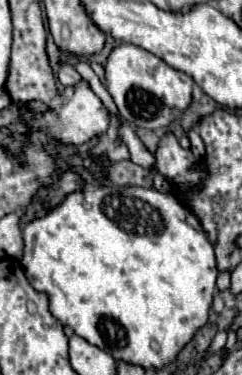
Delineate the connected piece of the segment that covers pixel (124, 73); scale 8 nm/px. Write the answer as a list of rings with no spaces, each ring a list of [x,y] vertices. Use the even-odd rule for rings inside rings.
[[[119,45],[113,49],[105,63],[105,71],[105,85],[119,109],[119,115],[135,127],[159,131],[161,127],[169,127],[169,123],[179,119],[191,105],[195,81],[187,73],[169,67],[159,57],[137,45]]]

